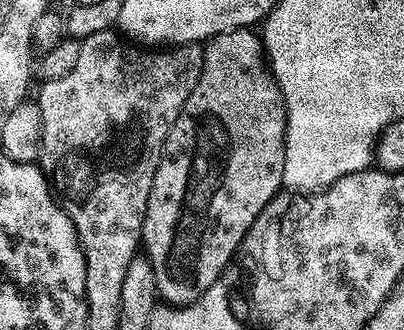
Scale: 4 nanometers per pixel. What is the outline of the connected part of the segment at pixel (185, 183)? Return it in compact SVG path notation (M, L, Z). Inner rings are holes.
M251 28L235 29L226 31L222 35L212 38L203 46L204 62L202 63L202 75L190 91L190 99L182 107L178 119L174 119L174 127L170 127L170 135L164 144L164 150L160 156L158 167L154 171L154 183L150 187L150 195L146 203L146 215L142 223L142 253L148 258L150 267L154 269L154 283L156 292L161 302L173 307L183 307L192 305L203 293L210 291L210 287L215 281L221 280L225 276L224 268L232 261L232 256L236 252L241 252L246 238L252 232L252 224L261 220L264 208L276 197L276 192L281 192L284 184L284 160L286 159L286 147L284 146L284 136L286 135L286 107L284 106L284 96L278 87L278 83L272 77L272 71L268 68L267 60L264 56L264 42L259 36L256 37Z

